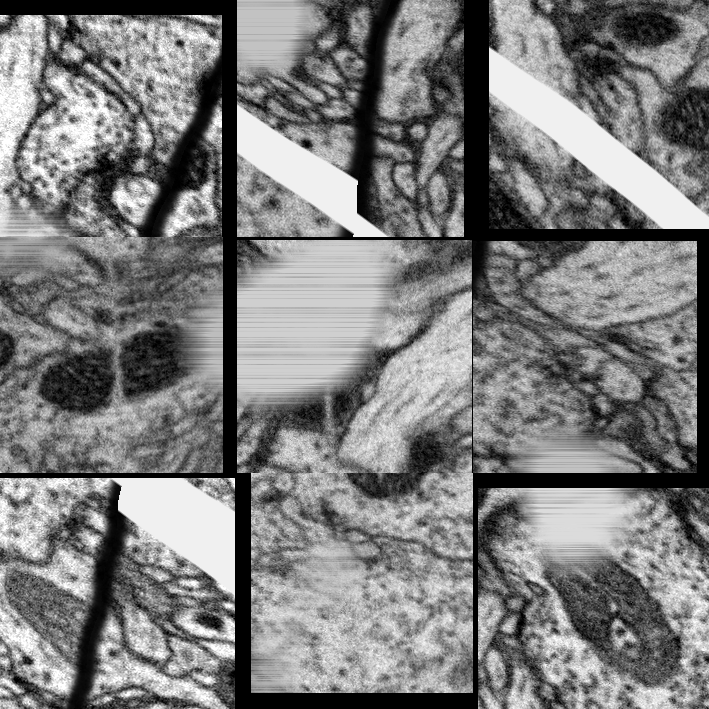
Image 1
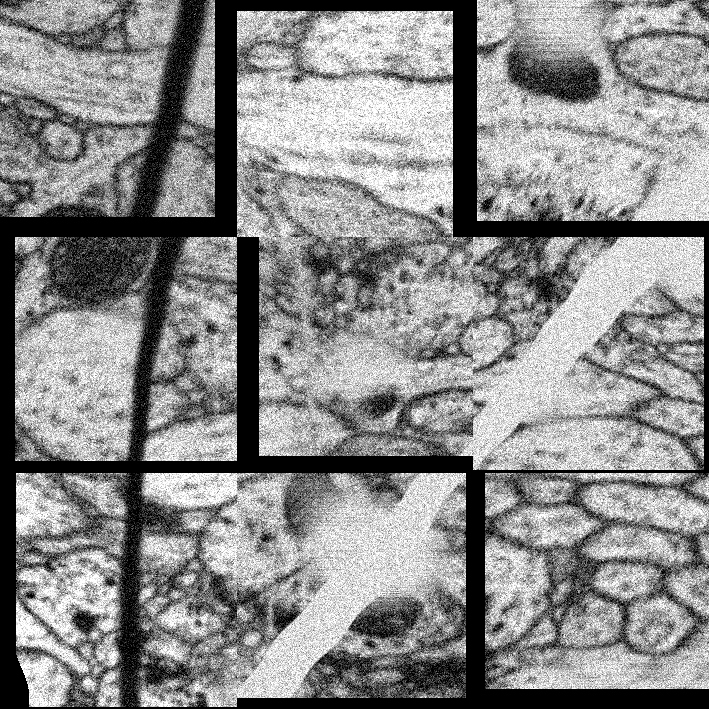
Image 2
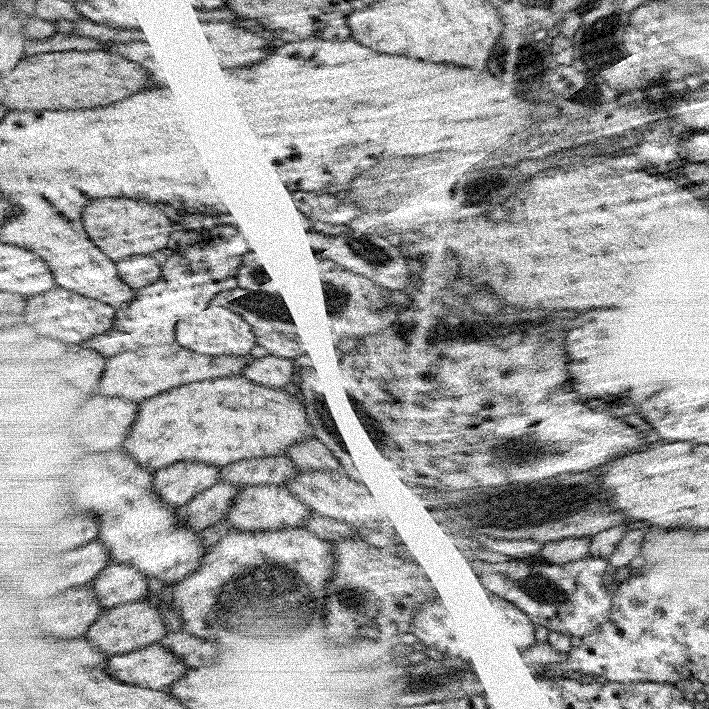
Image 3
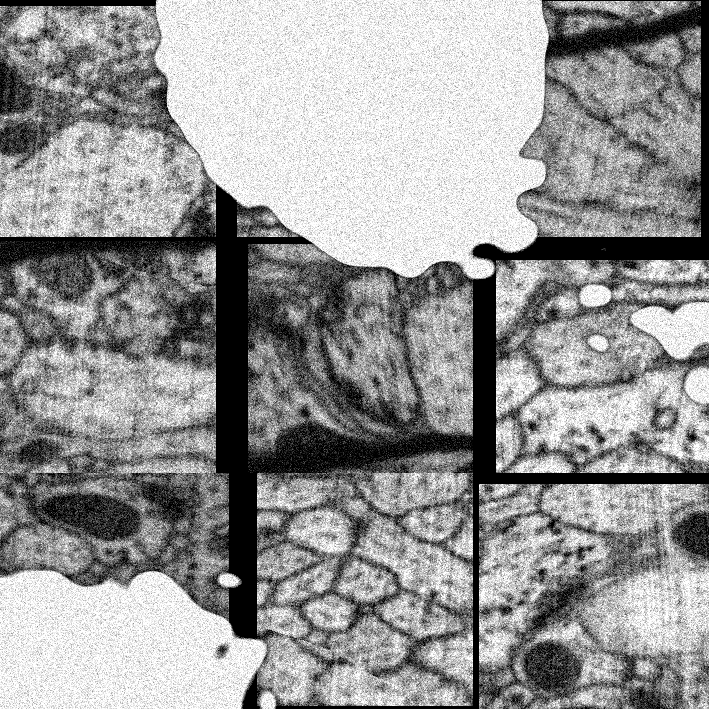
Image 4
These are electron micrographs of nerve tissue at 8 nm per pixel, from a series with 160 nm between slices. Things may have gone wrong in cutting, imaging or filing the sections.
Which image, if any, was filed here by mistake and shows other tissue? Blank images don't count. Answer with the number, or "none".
1

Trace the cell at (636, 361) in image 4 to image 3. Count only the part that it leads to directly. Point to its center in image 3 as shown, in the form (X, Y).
(69, 80)

